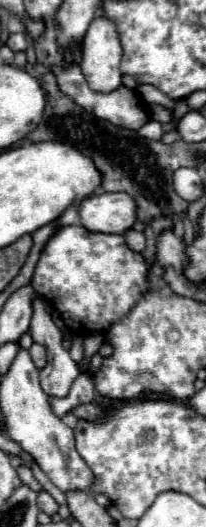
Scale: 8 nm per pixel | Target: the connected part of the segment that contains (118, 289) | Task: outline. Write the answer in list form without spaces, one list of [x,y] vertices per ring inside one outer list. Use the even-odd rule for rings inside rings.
[[[71,225],[59,229],[45,245],[31,283],[63,315],[69,329],[107,331],[139,301],[147,286],[146,277],[145,257],[131,251],[123,235],[93,233],[81,225]]]

